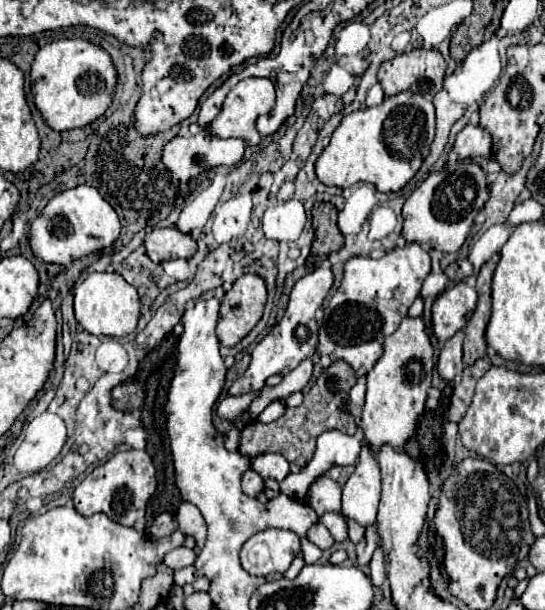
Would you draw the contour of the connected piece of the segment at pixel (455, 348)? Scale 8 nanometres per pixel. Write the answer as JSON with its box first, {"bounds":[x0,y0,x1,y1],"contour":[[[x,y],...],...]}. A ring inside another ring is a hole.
{"bounds":[437,331,465,381],"contour":[[[459,331],[455,333],[441,349],[441,355],[439,355],[439,361],[437,361],[437,369],[439,369],[439,375],[447,381],[451,381],[465,365],[461,361],[461,345],[463,345],[463,337],[465,333]]]}

